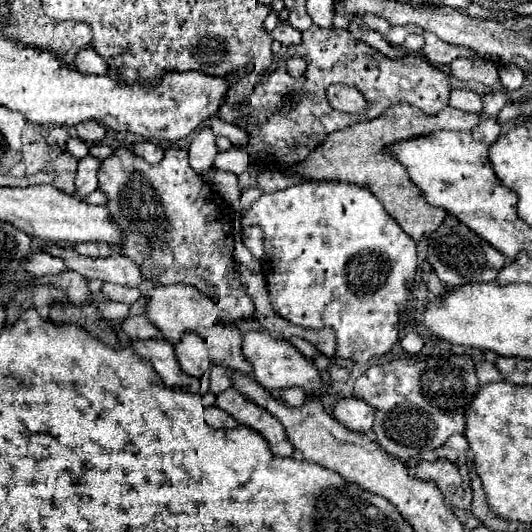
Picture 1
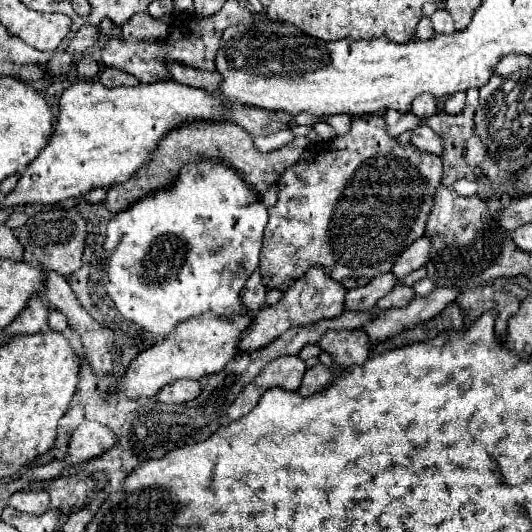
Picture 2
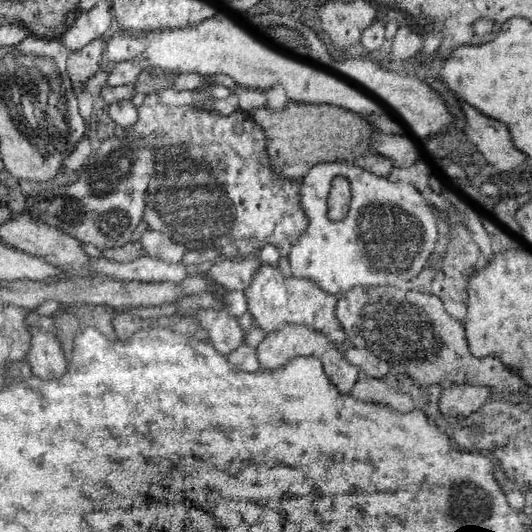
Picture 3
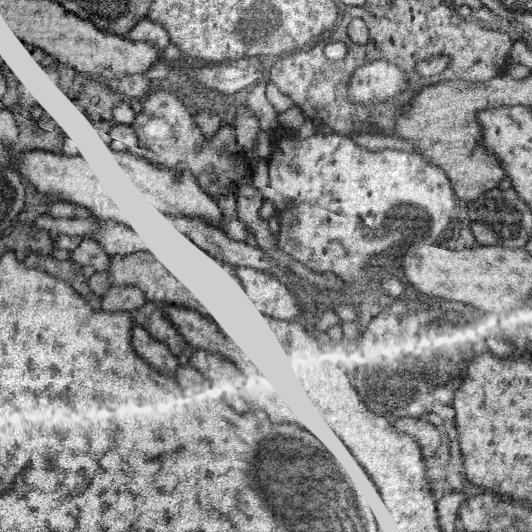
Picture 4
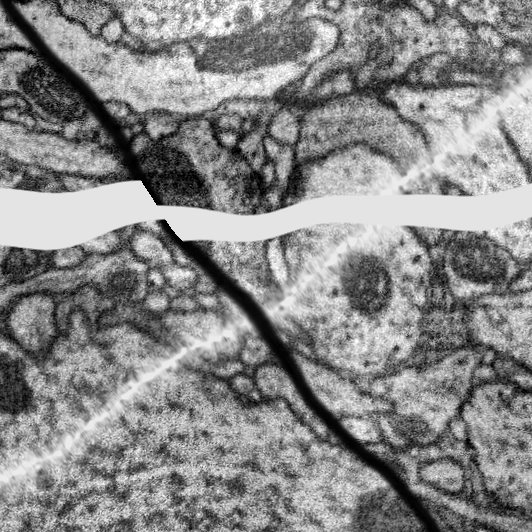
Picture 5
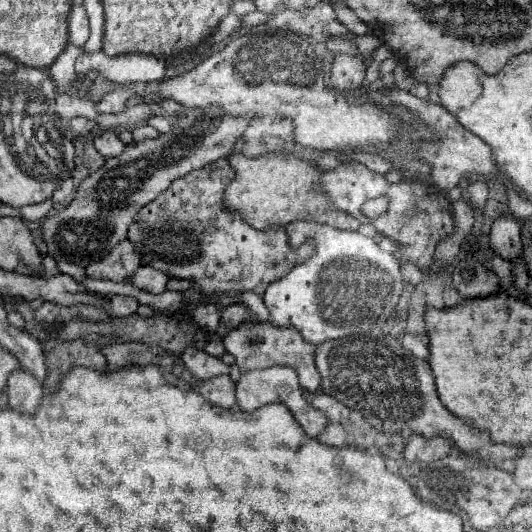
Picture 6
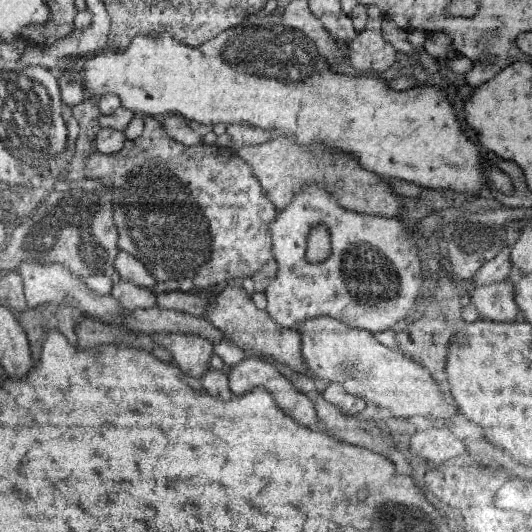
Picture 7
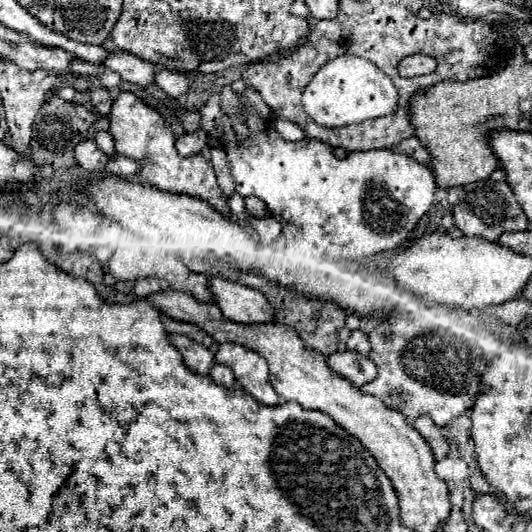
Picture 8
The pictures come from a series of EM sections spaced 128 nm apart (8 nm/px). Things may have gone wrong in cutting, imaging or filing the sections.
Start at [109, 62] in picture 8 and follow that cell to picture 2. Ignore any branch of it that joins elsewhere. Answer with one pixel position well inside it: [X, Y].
[442, 22]

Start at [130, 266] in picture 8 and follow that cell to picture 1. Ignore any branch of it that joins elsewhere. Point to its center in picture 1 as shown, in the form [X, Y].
[176, 309]

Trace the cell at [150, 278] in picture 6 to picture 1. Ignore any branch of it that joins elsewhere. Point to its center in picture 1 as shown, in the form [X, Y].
[94, 250]

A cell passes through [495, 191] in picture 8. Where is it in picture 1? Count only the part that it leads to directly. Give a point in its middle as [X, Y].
[459, 257]

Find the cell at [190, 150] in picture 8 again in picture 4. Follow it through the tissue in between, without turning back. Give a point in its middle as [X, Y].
[209, 123]

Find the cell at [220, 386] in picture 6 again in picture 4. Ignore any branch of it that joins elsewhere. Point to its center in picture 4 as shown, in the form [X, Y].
[188, 378]

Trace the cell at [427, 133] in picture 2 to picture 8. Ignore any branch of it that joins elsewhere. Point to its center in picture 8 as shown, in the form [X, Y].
[86, 156]

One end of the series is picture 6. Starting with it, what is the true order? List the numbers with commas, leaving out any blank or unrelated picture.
6, 3, 7, 2, 5, 1, 4, 8

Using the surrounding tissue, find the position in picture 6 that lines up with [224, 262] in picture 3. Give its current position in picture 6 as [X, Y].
[201, 295]

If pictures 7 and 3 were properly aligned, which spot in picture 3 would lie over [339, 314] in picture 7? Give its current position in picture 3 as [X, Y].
[366, 268]

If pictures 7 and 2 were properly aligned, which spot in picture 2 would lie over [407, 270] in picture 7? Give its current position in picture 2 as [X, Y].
[124, 270]

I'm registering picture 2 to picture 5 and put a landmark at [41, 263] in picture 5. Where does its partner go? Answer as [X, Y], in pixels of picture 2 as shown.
[531, 241]

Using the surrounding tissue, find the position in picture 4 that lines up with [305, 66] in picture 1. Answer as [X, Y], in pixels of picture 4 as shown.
[360, 21]

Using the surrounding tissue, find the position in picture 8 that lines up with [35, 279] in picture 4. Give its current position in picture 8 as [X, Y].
[54, 284]

